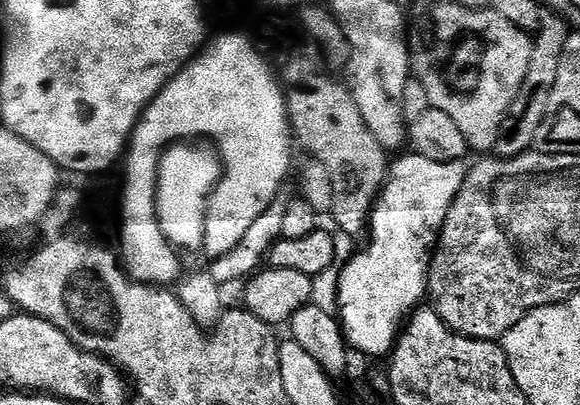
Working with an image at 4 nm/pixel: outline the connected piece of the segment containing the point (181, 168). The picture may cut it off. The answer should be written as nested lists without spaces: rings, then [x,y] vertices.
[[[175,144],[159,157],[155,175],[155,211],[159,228],[172,247],[187,252],[201,252],[207,233],[207,204],[222,175],[222,163],[212,149],[194,144]]]

